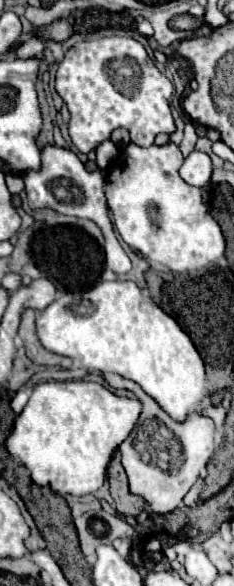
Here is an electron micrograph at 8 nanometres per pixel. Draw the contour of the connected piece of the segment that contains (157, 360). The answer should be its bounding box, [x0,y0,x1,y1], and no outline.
[37,282,207,420]

